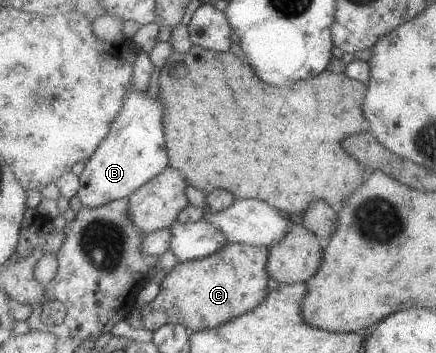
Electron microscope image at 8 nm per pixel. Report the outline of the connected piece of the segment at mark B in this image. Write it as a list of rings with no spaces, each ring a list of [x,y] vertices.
[[[133,88],[109,137],[102,142],[93,158],[86,162],[86,168],[79,176],[81,188],[77,196],[83,207],[97,208],[114,200],[129,198],[169,166],[162,112],[164,104],[160,96],[152,99],[146,91],[137,92]]]

